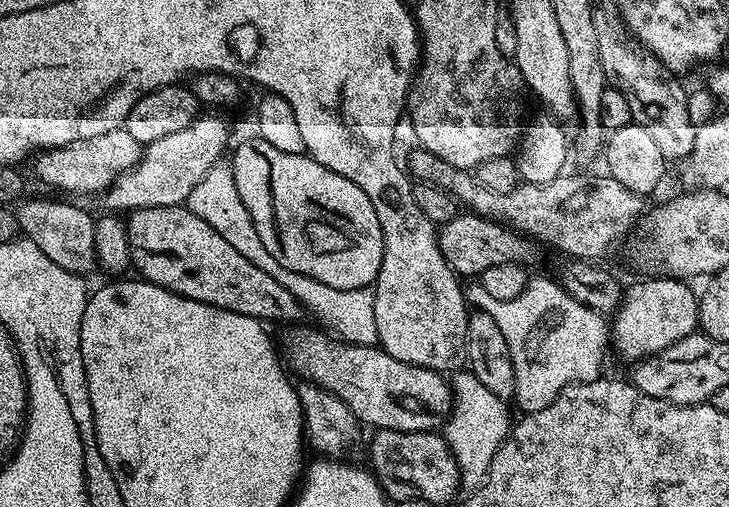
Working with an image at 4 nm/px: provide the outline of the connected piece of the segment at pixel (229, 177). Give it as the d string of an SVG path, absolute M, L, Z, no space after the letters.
M216 163L206 174L206 178L202 178L202 182L198 182L198 186L194 186L194 190L188 196L186 201L188 211L198 214L202 222L210 222L210 226L214 226L214 230L218 230L218 234L222 234L222 238L226 238L226 242L230 242L230 246L238 250L238 254L250 258L254 266L266 270L266 274L277 279L290 294L298 298L300 304L311 315L313 313L322 321L336 326L342 340L347 343L374 346L378 338L373 291L368 288L355 288L350 291L336 290L334 287L318 282L317 279L310 278L309 275L298 274L297 271L288 270L286 266L282 266L279 255L273 249L272 252L268 249L271 247L266 243L261 229L258 224L256 228L255 222L252 221L236 180L238 176L233 172L231 163Z

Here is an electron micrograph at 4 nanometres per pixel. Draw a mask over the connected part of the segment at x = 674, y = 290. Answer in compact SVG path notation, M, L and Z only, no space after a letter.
M671 276L640 278L637 284L627 285L620 306L610 320L610 344L622 359L639 362L656 356L662 350L693 335L700 323L700 302L692 293L691 283Z

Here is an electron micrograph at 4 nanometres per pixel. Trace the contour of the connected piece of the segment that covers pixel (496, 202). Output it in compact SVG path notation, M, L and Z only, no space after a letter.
M416 146L413 149L408 156L408 164L406 160L406 168L421 185L442 189L463 207L465 204L469 213L493 218L545 245L553 244L572 260L603 261L600 260L603 256L610 255L624 239L627 241L633 235L638 221L646 212L642 197L626 190L622 182L607 174L588 177L561 174L554 178L554 182L521 183L512 192L498 194L494 190L486 190L486 186L482 186L469 169L450 166L450 162L442 162L438 154L430 154L430 150L425 148Z

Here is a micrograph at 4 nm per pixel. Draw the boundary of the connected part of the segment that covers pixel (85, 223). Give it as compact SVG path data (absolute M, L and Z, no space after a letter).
M25 199L15 209L16 221L20 224L21 233L50 262L58 262L62 270L70 270L77 274L88 274L91 268L97 267L96 251L94 250L94 226L96 220L84 208L76 204L63 204L60 200L31 200Z

